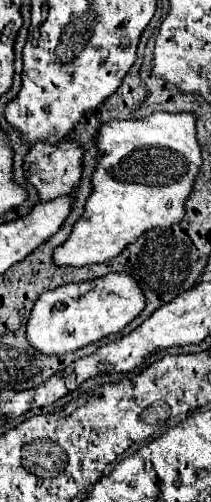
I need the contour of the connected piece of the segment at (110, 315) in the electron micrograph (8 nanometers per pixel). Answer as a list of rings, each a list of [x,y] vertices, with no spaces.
[[[107,274],[91,282],[65,284],[57,290],[39,296],[27,322],[27,340],[41,354],[63,356],[91,342],[97,342],[109,334],[117,334],[143,308],[143,294],[137,282],[127,274]]]

